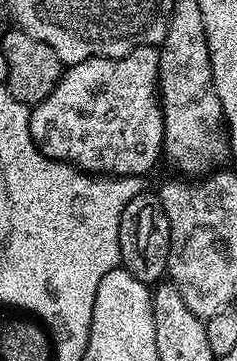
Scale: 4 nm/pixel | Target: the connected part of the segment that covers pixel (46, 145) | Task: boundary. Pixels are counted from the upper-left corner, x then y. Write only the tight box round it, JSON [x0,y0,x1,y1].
[30,45,164,177]

